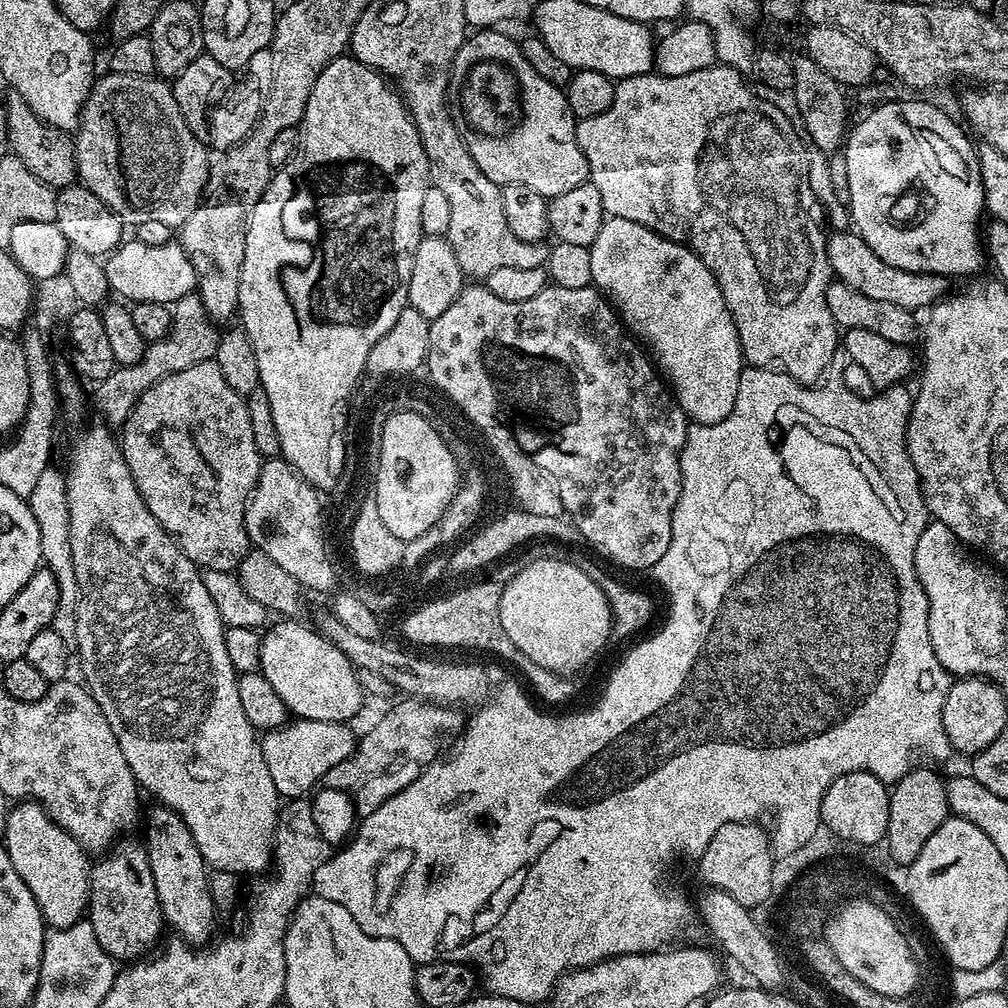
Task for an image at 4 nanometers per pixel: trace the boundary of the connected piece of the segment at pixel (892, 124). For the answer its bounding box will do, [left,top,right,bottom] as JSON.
[842,100,986,278]

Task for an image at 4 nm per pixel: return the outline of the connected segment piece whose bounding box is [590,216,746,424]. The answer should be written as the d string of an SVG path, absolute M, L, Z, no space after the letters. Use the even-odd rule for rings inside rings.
M613 216L605 219L602 230L598 230L598 238L594 238L590 248L590 274L593 285L603 292L605 297L610 298L612 307L616 309L629 333L654 357L655 367L659 369L663 379L670 385L677 402L680 403L680 409L684 411L684 415L688 417L689 421L693 424L722 422L722 418L726 418L726 414L730 414L730 410L734 410L734 402L738 402L738 382L746 361L743 352L740 351L738 330L734 326L730 310L722 298L722 290L718 286L714 274L710 274L706 262L702 262L702 258L698 258L698 254L694 254L686 244L667 240L665 236L660 236L654 230L650 230L638 222L626 222L626 218Z

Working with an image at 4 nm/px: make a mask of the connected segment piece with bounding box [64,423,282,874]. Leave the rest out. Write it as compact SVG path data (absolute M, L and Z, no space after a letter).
M103 423L100 424L86 429L73 442L64 477L65 500L69 508L69 550L72 571L80 587L80 601L77 606L77 644L74 652L75 655L80 655L80 668L84 671L83 683L91 692L94 702L102 706L102 714L106 714L106 722L110 722L110 730L114 730L114 738L118 738L118 746L122 746L122 754L126 754L126 762L134 774L137 785L147 795L149 792L150 795L157 796L160 799L157 801L163 807L174 810L180 815L182 822L186 822L190 834L194 834L194 842L201 851L207 867L237 874L263 873L274 860L276 823L280 817L282 797L276 791L274 778L270 778L270 769L266 767L266 758L262 754L260 745L261 737L257 729L252 727L250 718L246 718L246 710L242 710L242 701L238 698L238 673L236 667L230 662L230 653L226 651L224 619L218 614L218 606L214 606L214 598L210 598L210 590L206 590L201 569L197 568L190 558L186 558L186 554L176 545L172 535L160 525L158 518L154 518L154 514L150 514L142 494L138 494L138 486L130 474L130 466L126 466L124 451L120 449L117 437L111 436L107 432L109 429Z

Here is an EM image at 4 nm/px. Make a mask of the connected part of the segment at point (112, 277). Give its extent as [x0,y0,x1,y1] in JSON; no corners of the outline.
[104,238,196,306]

